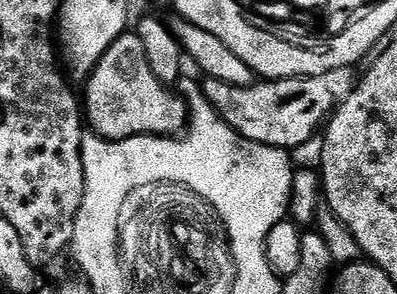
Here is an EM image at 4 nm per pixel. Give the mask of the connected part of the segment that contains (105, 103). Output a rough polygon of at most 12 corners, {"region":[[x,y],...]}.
{"region":[[125,31],[85,82],[108,141],[178,134],[187,105]]}

